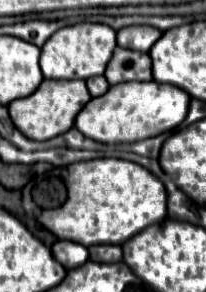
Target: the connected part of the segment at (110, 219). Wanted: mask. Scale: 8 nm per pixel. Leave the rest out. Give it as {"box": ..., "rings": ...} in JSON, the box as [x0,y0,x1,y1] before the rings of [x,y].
{"box":[23,158,167,246],"rings":[[[99,158],[57,168],[55,174],[63,180],[67,196],[51,200],[47,186],[49,176],[45,176],[43,180],[37,180],[37,186],[29,192],[29,196],[23,196],[23,206],[39,224],[61,240],[71,240],[83,246],[123,244],[143,228],[157,224],[167,216],[165,186],[157,176],[135,162]]]}

